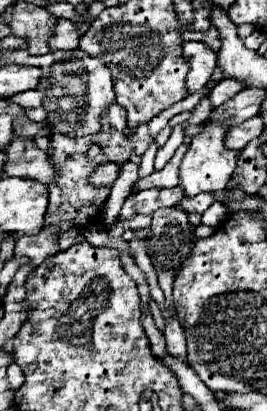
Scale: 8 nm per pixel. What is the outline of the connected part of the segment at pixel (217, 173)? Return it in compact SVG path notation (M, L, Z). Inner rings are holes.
M207 119L203 125L205 125L203 131L191 139L191 147L189 147L187 155L183 157L181 171L179 171L179 185L185 189L187 197L193 197L197 193L223 191L227 187L227 183L235 171L235 163L239 159L239 151L231 151L225 147L225 135L227 135L229 127L217 125L211 119Z

